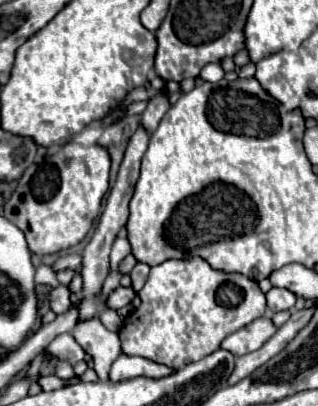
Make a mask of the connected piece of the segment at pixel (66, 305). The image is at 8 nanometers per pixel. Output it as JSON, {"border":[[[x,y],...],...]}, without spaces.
{"border":[[[60,285],[60,287],[52,289],[52,293],[50,293],[50,309],[56,315],[60,315],[60,313],[70,309],[70,291],[68,291],[66,285]]]}

